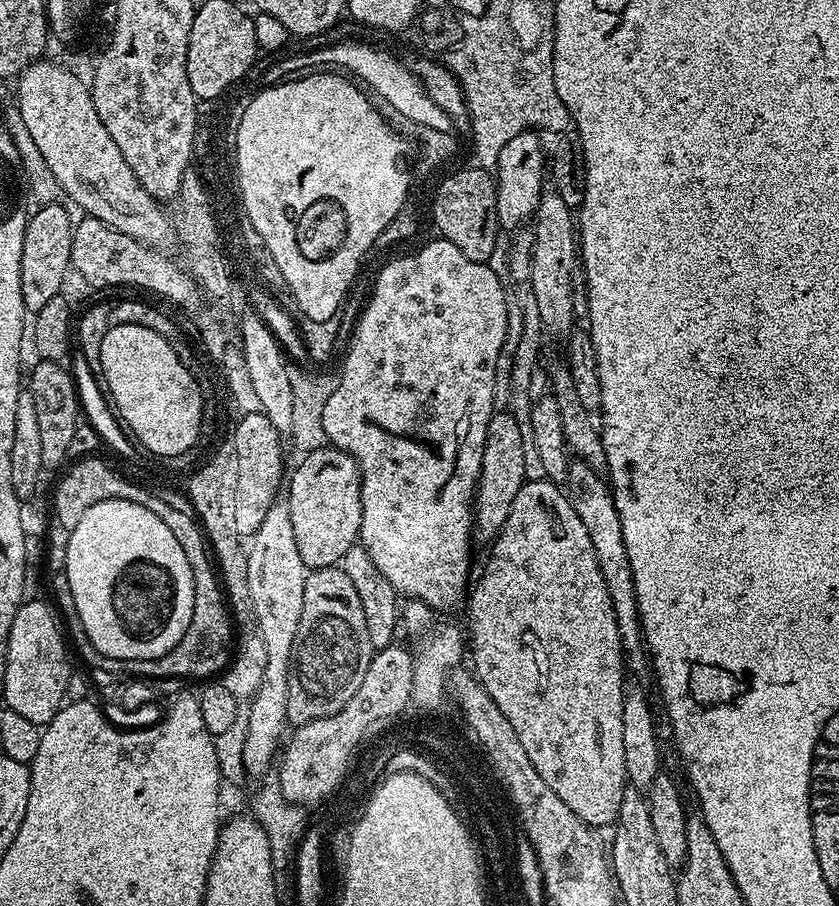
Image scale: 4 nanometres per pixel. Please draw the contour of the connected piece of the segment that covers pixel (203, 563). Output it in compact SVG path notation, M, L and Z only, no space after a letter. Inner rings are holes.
M138 489L138 498L132 498L130 502L158 514L158 518L162 518L162 522L166 522L166 527L174 533L174 538L178 538L178 546L186 550L186 562L190 562L194 582L194 610L190 618L190 626L180 639L184 646L178 646L178 650L171 649L168 652L176 654L174 664L184 664L184 662L200 664L200 672L180 672L175 679L180 682L200 682L205 678L215 677L212 676L215 672L223 673L229 667L230 657L234 652L234 630L232 634L234 617L221 581L218 579L218 572L214 567L214 560L210 555L210 548L201 525L187 511L184 513L182 509L175 508L171 499L160 503L160 500L152 499L152 496L145 495Z

